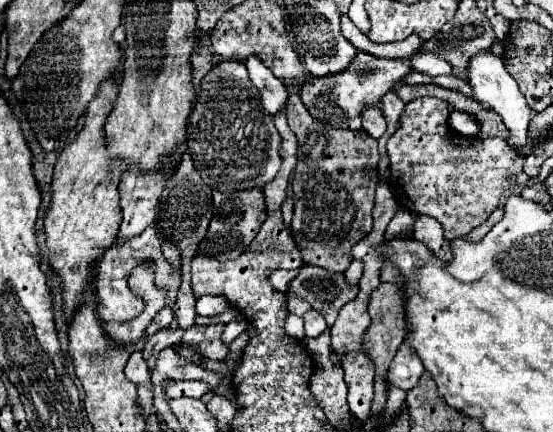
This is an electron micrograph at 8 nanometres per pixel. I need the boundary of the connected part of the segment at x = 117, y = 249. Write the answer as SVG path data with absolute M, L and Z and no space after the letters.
M146 227L140 235L128 239L128 241L114 241L110 247L106 247L100 263L98 263L98 279L96 279L96 291L98 291L98 315L100 319L112 319L112 321L130 321L134 317L138 317L146 303L132 295L132 291L128 289L128 277L132 273L132 269L144 261L152 261L156 263L156 287L166 291L165 304L173 306L177 297L180 283L182 283L182 275L178 271L172 271L170 263L166 261L166 257L162 255L160 249L160 239L154 231L154 227Z

